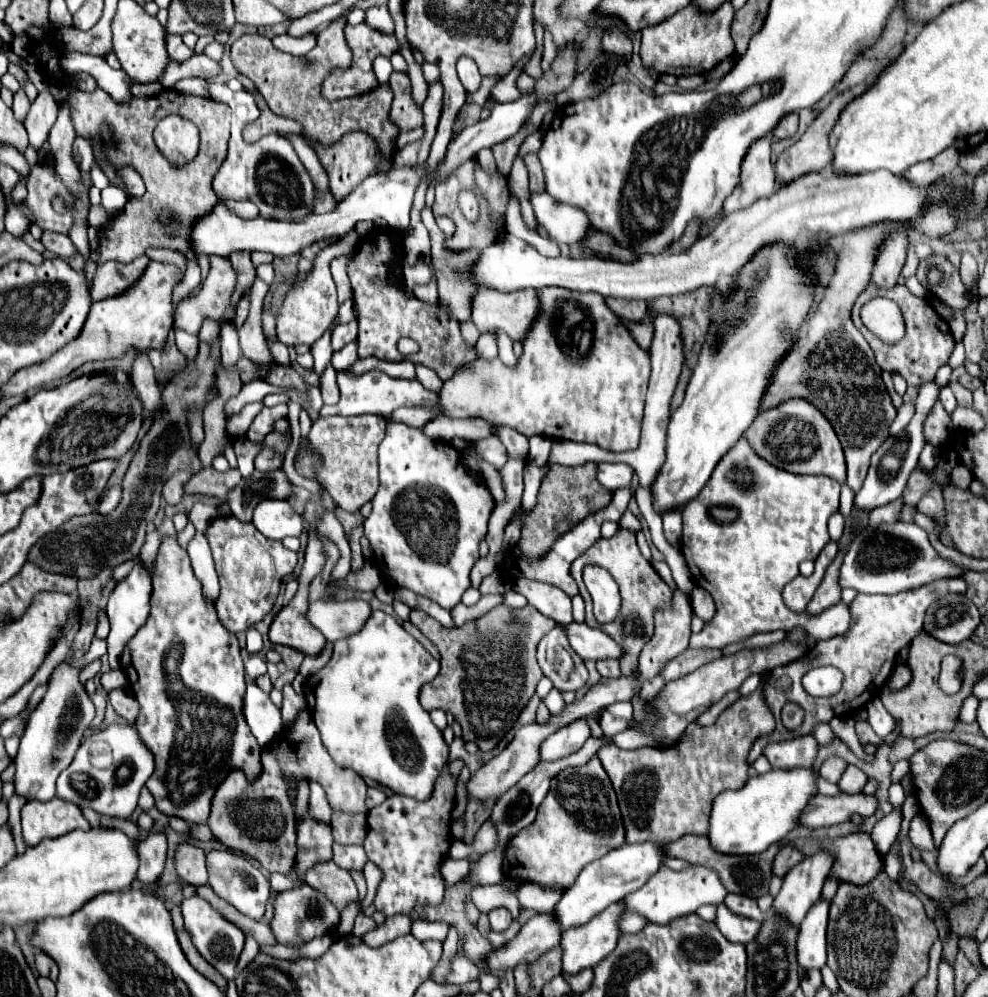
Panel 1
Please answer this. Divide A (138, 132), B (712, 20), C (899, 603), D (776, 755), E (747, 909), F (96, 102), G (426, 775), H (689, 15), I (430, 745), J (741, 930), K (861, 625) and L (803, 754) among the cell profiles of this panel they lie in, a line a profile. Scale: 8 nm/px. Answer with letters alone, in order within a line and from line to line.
A F
B H
C K
D L
E
G I
J

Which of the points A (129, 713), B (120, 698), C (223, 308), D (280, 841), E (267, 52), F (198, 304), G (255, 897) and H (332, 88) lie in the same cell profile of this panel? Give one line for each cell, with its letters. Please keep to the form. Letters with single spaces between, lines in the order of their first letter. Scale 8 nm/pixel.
A B
C F
D
E
G
H

